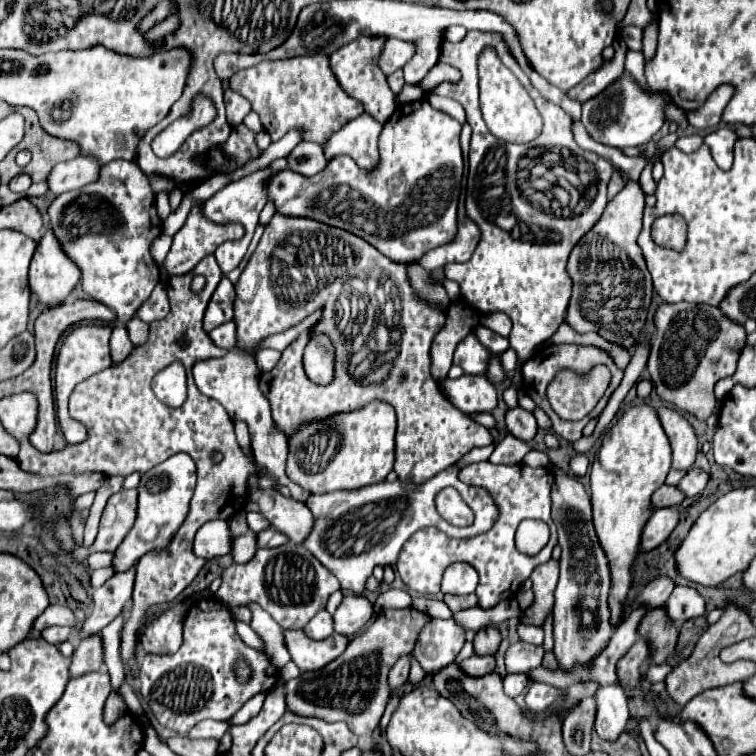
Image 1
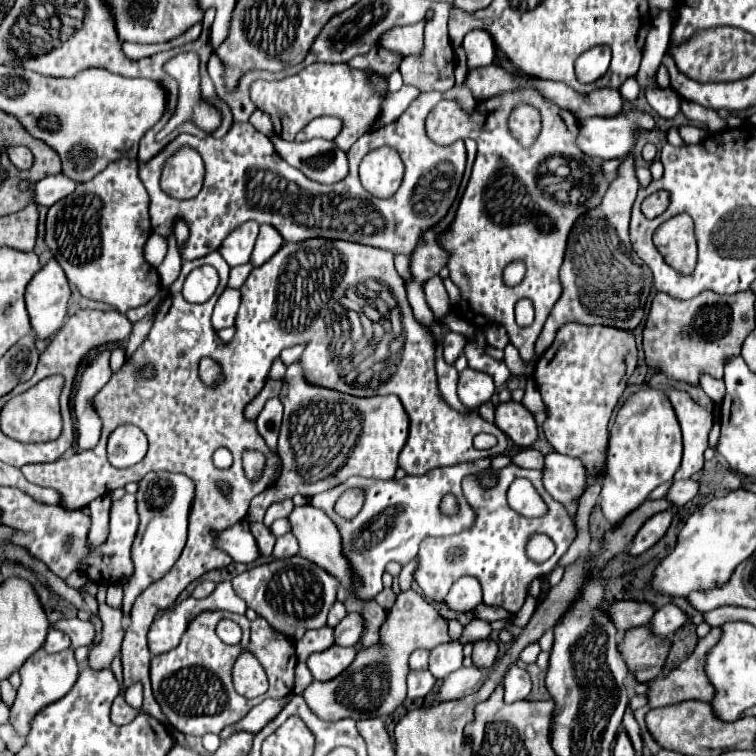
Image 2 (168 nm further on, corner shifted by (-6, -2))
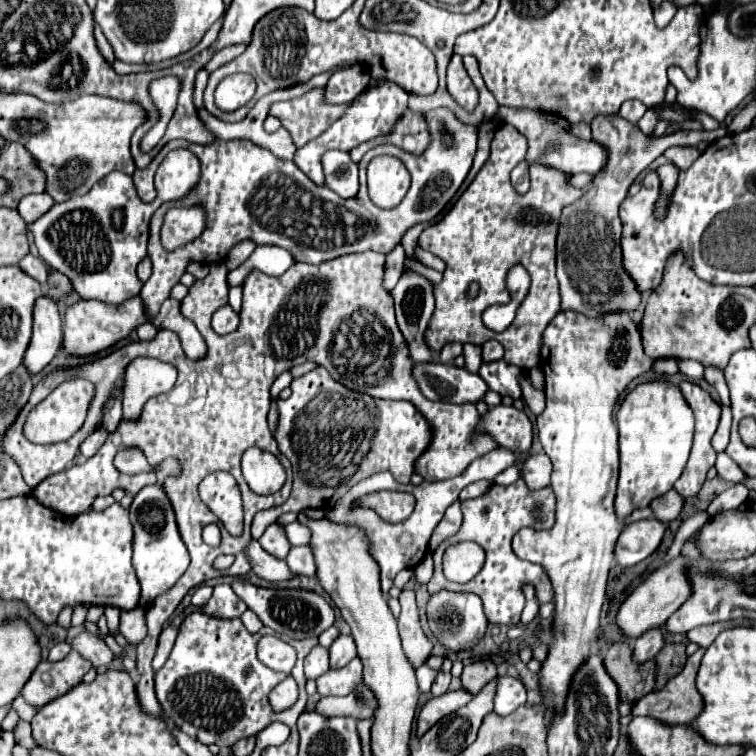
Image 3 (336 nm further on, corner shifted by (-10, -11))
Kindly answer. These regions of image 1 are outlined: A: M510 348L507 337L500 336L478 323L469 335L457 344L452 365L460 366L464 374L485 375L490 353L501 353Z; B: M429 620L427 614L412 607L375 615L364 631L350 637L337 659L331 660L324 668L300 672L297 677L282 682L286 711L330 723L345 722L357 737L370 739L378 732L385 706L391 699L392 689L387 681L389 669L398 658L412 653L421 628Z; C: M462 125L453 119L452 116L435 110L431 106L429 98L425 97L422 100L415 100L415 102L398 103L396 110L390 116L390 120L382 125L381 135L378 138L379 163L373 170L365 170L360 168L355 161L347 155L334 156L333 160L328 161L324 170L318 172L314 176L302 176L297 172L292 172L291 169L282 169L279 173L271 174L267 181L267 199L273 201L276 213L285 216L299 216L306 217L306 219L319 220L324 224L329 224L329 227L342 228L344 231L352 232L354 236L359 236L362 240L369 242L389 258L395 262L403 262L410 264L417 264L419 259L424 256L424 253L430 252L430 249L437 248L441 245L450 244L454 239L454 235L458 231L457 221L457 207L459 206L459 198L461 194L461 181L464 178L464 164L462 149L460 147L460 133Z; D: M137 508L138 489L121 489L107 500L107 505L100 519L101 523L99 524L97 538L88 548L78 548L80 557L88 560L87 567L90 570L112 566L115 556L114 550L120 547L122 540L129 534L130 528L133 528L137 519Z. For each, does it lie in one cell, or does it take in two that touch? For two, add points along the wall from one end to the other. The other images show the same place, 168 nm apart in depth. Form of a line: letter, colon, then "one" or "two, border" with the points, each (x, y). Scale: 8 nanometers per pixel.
A: two, border (474, 331), (474, 335), (490, 352)
B: one
C: one
D: two, border (113, 553), (111, 551), (97, 551), (92, 553), (87, 559)

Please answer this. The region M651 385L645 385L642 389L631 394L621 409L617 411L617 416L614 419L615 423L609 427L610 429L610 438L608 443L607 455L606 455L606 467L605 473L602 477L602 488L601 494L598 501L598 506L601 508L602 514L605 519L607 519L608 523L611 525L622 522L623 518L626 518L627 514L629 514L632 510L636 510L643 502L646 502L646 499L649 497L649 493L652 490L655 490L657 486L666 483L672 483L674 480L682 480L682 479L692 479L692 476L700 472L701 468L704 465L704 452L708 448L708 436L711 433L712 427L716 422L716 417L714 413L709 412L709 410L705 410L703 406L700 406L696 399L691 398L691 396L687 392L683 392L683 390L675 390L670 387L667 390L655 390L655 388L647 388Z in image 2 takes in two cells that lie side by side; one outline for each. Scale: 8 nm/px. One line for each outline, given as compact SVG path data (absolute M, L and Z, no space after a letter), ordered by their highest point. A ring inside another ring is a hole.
M645 385L642 389L631 394L621 409L617 411L614 419L615 423L609 427L610 438L606 455L605 473L602 477L601 494L598 506L602 514L611 525L622 522L632 510L636 510L646 499L649 493L655 490L657 486L674 481L674 474L677 472L682 462L682 431L679 425L675 409L669 401L667 390L655 390L647 388L651 385Z
M669 387L667 393L681 427L684 448L682 462L674 474L674 480L692 479L703 468L703 455L708 448L708 436L716 417L683 390Z

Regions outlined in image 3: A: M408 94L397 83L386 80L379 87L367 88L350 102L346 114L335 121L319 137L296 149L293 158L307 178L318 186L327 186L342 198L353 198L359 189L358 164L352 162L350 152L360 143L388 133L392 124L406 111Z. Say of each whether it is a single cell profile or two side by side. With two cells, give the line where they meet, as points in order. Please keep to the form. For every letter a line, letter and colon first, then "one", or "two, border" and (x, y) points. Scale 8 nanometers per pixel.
A: two, border (349, 152), (328, 149), (319, 158), (324, 185)

